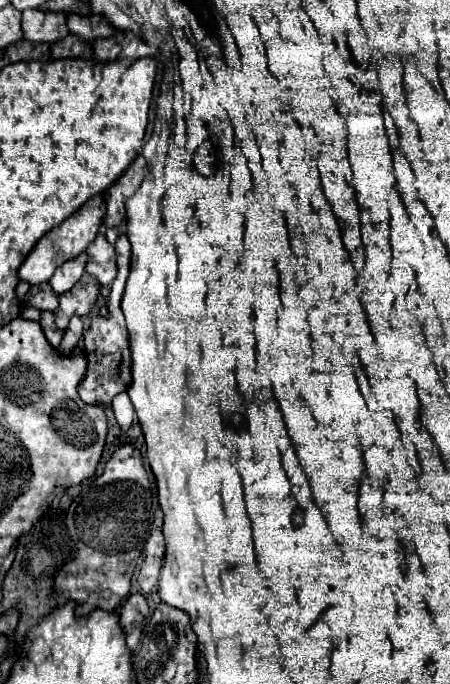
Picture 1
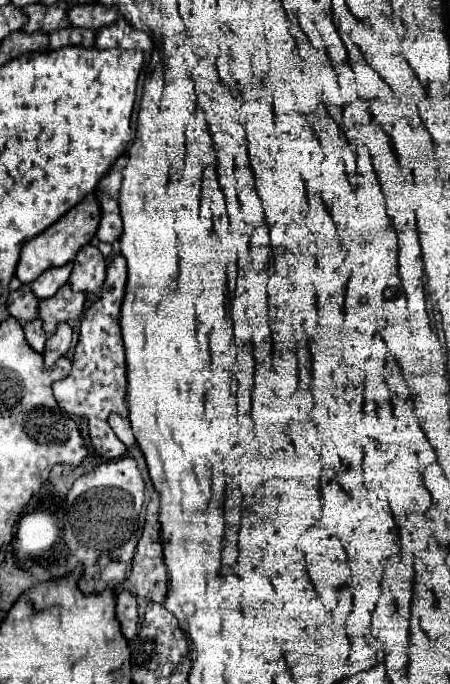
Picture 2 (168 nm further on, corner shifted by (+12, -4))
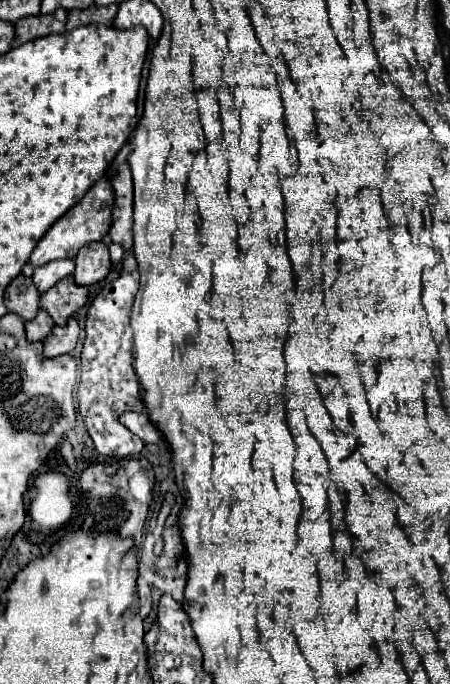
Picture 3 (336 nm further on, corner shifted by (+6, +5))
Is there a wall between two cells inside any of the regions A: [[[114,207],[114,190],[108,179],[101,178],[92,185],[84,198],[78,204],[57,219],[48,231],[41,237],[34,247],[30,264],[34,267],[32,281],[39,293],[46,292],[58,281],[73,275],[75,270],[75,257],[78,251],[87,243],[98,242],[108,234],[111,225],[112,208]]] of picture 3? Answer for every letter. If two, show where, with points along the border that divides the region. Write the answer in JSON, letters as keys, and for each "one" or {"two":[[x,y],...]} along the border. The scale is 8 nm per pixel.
{"A":{"two":[[74,260],[72,258],[57,258],[35,268]]}}

